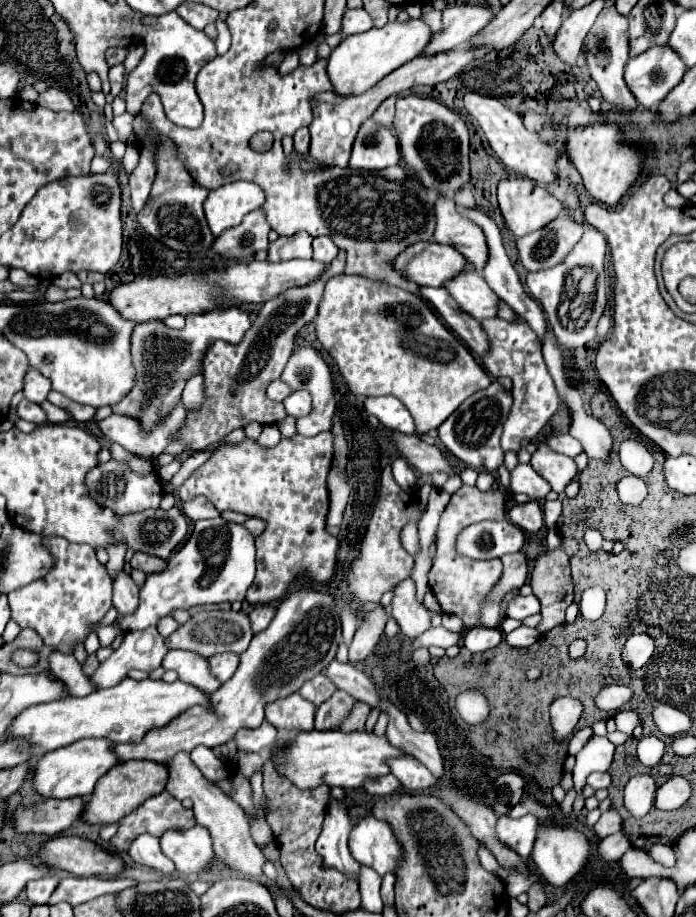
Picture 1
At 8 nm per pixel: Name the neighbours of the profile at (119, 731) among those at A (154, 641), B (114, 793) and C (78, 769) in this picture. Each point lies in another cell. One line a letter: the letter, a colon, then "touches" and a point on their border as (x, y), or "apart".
A: touches (112, 685)
B: apart
C: touches (81, 739)

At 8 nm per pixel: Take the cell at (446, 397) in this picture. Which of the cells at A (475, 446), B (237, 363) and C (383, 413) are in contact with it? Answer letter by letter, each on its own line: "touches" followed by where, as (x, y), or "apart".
A: touches (462, 402)
B: touches (322, 294)
C: touches (401, 402)

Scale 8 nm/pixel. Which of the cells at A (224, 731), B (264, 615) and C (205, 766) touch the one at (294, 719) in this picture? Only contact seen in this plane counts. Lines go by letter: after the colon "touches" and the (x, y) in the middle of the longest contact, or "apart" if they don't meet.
A: touches (274, 701)
B: apart
C: apart

